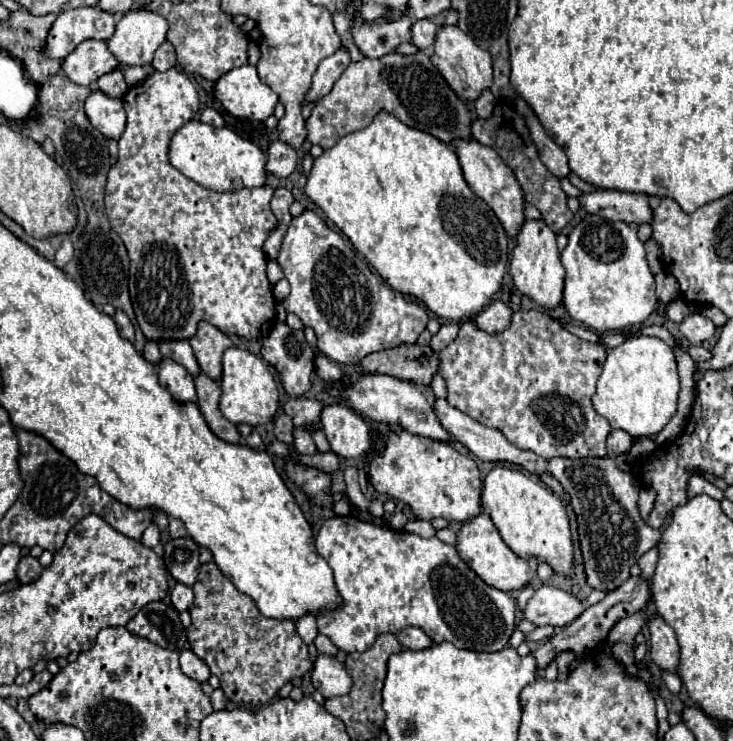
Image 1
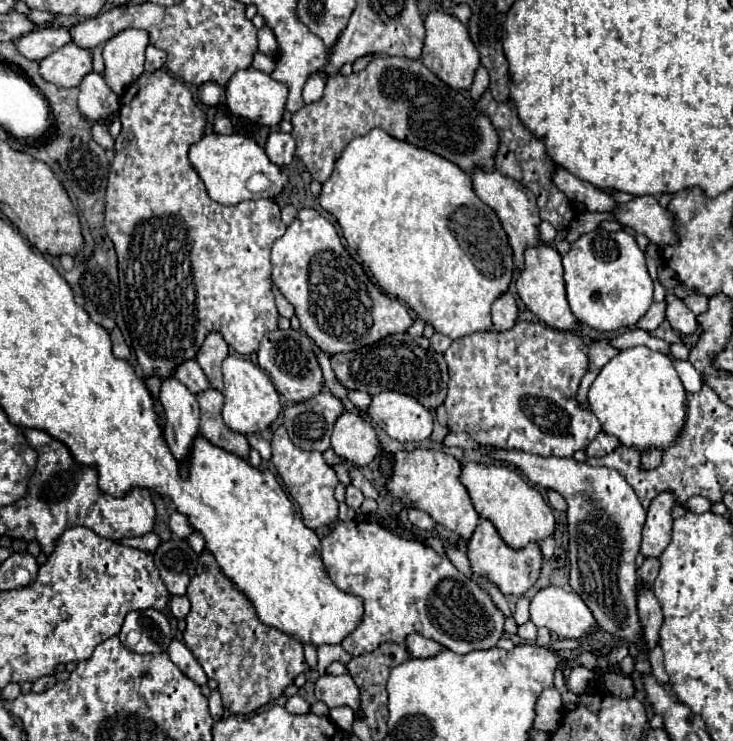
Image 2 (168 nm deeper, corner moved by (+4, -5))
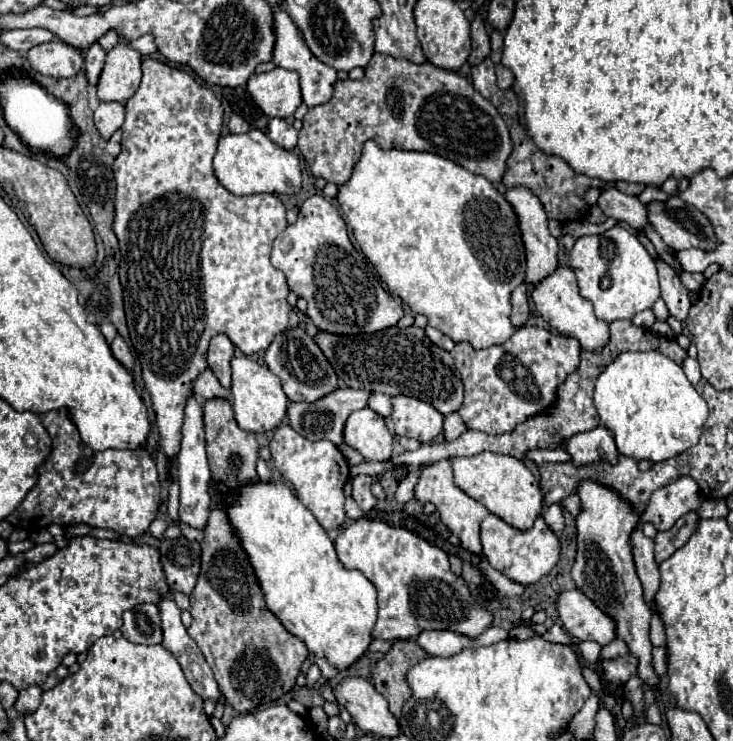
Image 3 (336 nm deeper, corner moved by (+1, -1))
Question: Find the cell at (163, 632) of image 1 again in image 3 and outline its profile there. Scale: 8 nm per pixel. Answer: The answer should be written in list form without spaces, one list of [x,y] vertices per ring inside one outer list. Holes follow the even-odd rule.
[[[141,603],[127,613],[123,613],[123,627],[121,633],[133,641],[143,645],[155,645],[161,643],[161,621],[157,605],[153,603]]]

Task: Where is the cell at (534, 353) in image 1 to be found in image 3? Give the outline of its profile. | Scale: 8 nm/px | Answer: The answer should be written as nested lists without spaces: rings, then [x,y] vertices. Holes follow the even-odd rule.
[[[525,325],[499,347],[477,351],[469,343],[457,343],[451,357],[455,359],[465,385],[465,401],[459,415],[469,429],[491,435],[509,433],[517,423],[523,423],[527,417],[543,413],[553,405],[557,399],[557,385],[579,365],[579,351],[579,343],[573,337]]]

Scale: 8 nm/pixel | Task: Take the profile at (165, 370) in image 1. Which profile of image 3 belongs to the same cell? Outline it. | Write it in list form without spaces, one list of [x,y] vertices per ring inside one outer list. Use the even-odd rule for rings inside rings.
[[[191,397],[185,407],[185,423],[183,423],[183,441],[181,451],[177,455],[177,481],[179,481],[179,519],[181,523],[193,529],[205,529],[209,509],[211,509],[211,471],[207,465],[205,453],[205,433],[203,433],[203,409]]]

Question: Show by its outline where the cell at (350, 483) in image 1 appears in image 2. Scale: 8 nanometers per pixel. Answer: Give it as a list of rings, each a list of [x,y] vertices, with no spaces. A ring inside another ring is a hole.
[[[352,484],[348,485],[346,487],[345,503],[348,503],[352,509],[360,509],[362,501],[364,501],[363,493],[360,493],[358,488],[354,487]]]

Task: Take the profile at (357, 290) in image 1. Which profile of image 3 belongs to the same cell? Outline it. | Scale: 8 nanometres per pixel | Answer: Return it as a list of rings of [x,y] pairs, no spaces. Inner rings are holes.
[[[313,195],[301,205],[297,223],[275,239],[271,263],[287,275],[289,289],[307,299],[307,315],[321,331],[341,335],[375,333],[393,327],[403,317],[401,301],[381,287],[373,265],[349,241],[341,213],[323,195]]]

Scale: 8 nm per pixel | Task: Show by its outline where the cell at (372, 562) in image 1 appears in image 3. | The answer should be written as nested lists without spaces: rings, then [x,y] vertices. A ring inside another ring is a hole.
[[[357,519],[347,529],[343,529],[335,541],[337,555],[347,569],[361,571],[379,593],[379,617],[373,629],[375,639],[417,639],[417,635],[425,629],[449,629],[467,637],[481,635],[487,627],[491,627],[493,615],[479,605],[479,601],[471,595],[463,577],[457,577],[449,569],[449,555],[427,543],[423,537],[407,531],[405,527],[393,527],[385,521]]]

